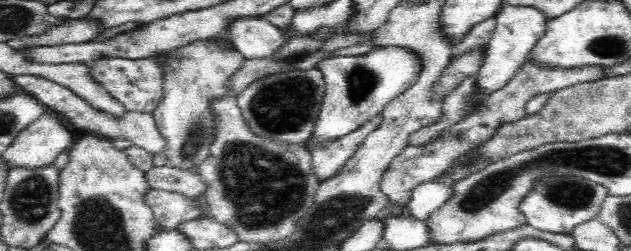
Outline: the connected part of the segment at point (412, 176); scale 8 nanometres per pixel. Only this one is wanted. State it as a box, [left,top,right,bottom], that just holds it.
[380,59,604,205]

